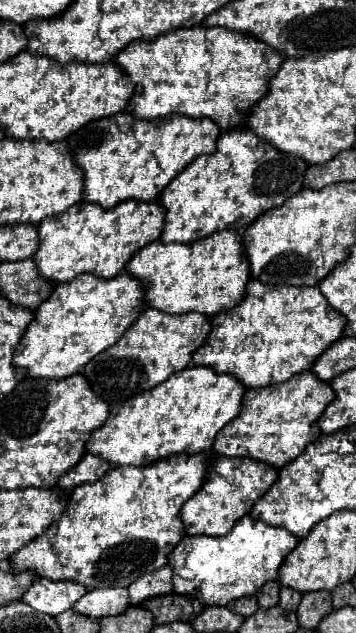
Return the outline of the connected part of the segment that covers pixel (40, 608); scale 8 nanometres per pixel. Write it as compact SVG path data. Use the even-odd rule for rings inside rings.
M36 579L34 585L24 593L22 601L30 605L38 613L46 615L60 615L74 607L74 603L86 593L86 589L72 581L50 581L50 579Z

